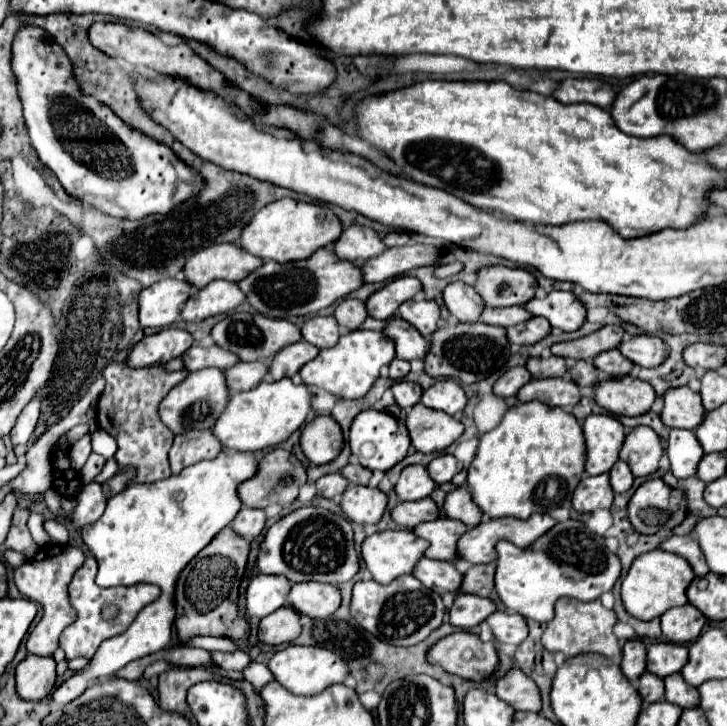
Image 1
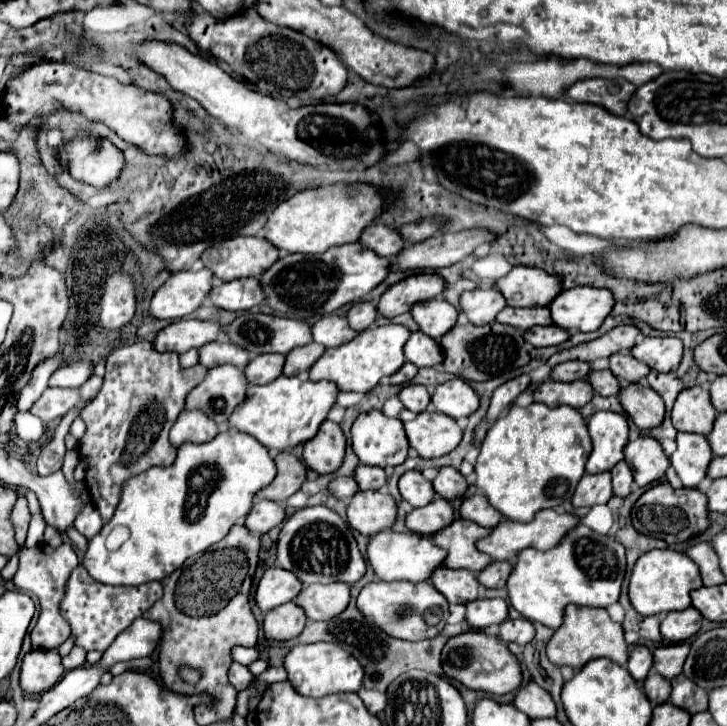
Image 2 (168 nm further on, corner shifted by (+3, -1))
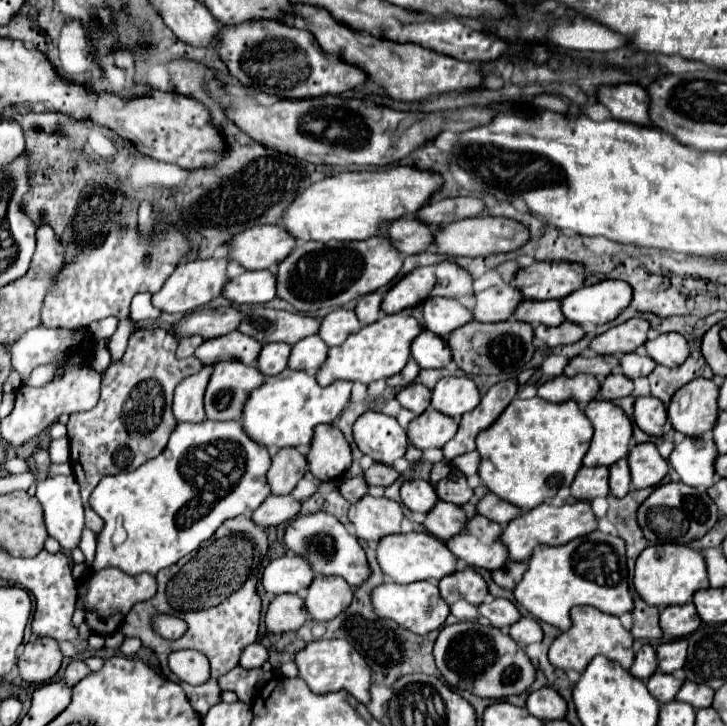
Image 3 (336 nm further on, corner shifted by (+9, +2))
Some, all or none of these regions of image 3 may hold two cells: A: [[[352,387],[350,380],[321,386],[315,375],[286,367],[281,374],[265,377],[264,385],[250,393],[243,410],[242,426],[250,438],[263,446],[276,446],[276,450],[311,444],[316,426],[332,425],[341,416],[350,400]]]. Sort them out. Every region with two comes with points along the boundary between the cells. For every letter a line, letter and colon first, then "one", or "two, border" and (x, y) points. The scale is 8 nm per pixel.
A: one

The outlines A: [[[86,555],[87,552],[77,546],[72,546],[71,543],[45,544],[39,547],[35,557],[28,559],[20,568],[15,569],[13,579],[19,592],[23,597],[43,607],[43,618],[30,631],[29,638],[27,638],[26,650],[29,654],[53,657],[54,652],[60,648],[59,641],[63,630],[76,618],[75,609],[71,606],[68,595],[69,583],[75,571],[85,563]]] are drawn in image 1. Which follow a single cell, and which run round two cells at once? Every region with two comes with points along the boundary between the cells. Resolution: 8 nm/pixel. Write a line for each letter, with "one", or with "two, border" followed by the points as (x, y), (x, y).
A: one

